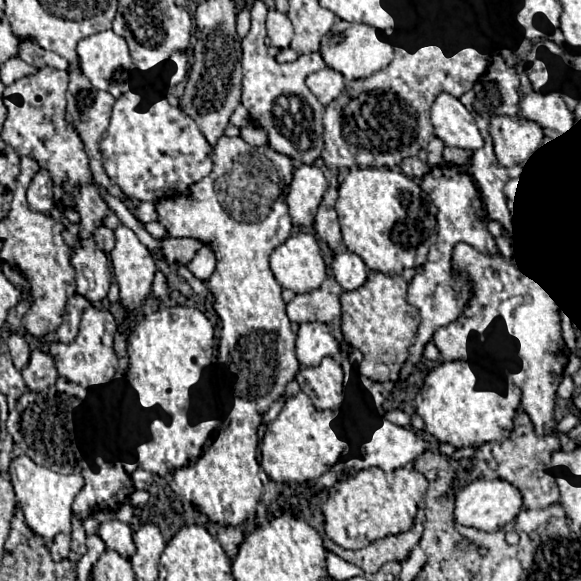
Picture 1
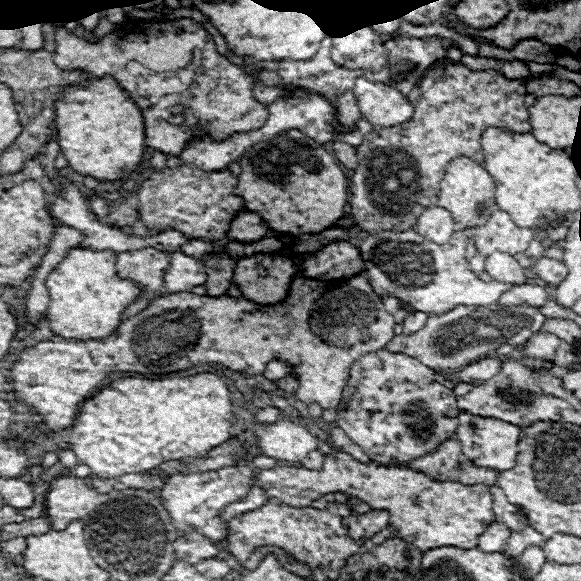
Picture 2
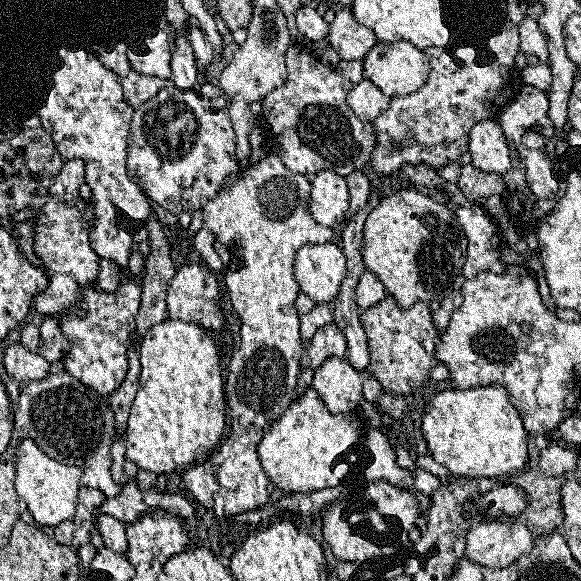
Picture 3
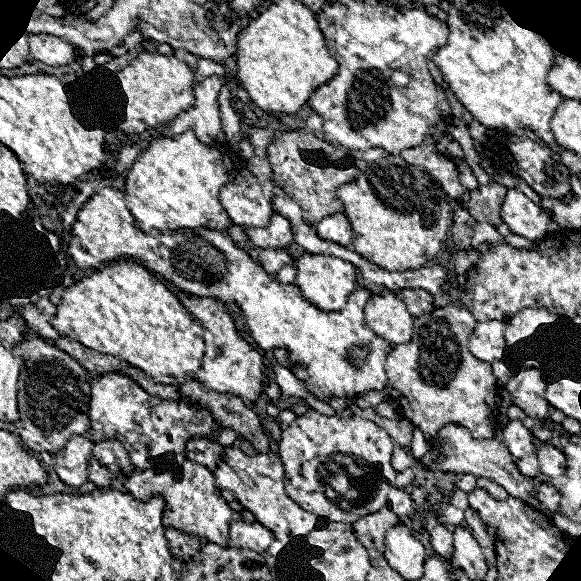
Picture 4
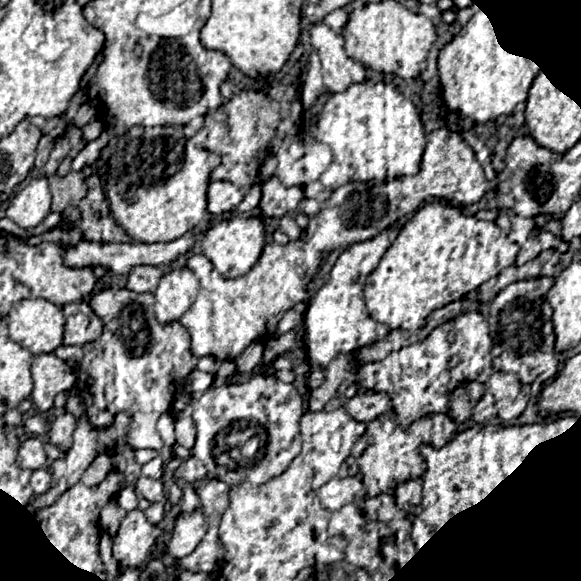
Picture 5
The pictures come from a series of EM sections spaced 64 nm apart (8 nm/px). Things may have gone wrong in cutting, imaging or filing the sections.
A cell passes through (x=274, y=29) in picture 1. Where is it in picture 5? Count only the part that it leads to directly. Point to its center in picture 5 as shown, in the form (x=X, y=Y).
(x=62, y=427)

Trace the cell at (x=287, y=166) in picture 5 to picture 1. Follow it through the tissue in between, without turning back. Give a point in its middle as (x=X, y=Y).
(x=323, y=384)

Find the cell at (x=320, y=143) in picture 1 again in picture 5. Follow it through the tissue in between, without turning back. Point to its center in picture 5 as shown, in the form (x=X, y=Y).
(x=138, y=364)

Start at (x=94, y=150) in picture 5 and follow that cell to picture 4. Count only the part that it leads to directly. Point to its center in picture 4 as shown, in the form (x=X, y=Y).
(x=467, y=178)

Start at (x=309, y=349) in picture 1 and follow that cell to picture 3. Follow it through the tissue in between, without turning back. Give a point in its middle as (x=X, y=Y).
(x=329, y=341)

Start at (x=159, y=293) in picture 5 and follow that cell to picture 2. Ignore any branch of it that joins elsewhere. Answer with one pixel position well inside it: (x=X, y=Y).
(x=338, y=260)

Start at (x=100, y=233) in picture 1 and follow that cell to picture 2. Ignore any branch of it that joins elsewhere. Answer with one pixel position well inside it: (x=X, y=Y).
(x=312, y=461)

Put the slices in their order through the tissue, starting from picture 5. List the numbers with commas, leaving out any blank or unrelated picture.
5, 4, 3, 2, 1

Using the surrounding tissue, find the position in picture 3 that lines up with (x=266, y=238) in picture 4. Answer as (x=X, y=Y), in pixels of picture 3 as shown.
(x=319, y=340)

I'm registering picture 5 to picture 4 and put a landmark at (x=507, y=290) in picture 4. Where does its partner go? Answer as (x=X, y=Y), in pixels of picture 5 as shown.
(x=58, y=275)

